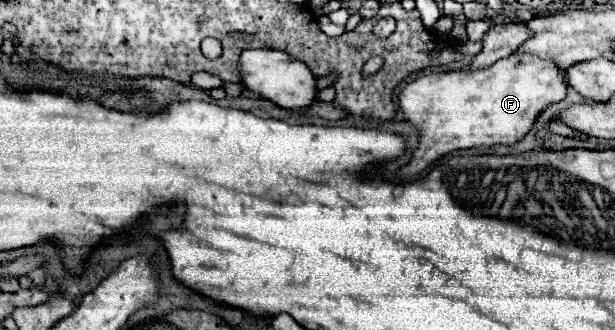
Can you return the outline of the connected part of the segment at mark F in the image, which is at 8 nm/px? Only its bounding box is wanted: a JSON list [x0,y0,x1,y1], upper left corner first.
[396,56,566,176]

